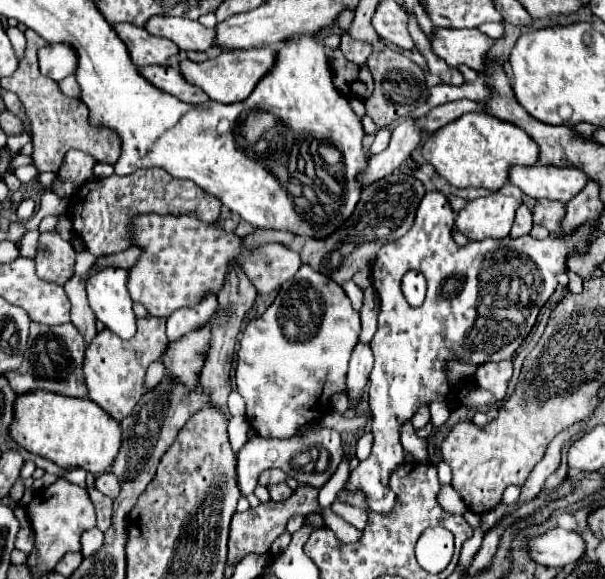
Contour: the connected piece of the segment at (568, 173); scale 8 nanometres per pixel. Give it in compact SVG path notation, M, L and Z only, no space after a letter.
M534 165L534 167L512 167L510 183L520 187L524 195L532 199L548 199L568 203L582 187L588 183L588 175L574 167L552 167L552 165Z

